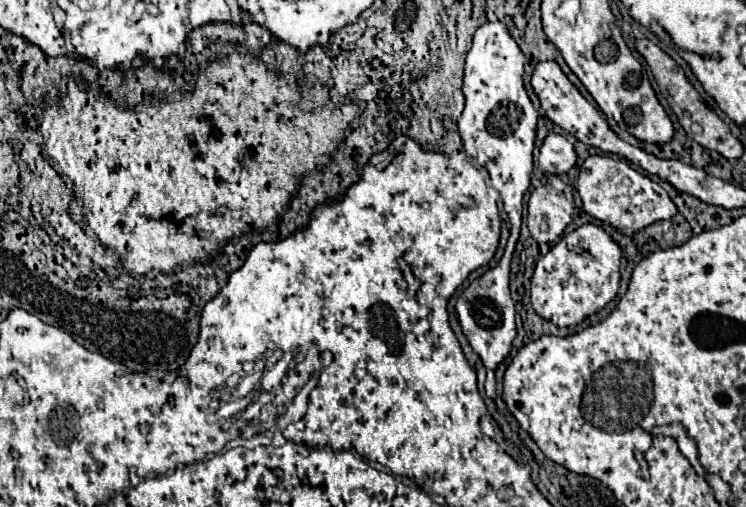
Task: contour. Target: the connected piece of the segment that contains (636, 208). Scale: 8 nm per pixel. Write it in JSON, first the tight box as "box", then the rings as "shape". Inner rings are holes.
{"box":[578,155,678,235],"shape":[[[594,155],[582,163],[578,175],[578,195],[590,217],[608,223],[622,235],[634,235],[636,231],[642,231],[656,221],[672,219],[678,213],[674,201],[658,183],[632,169],[626,161],[608,155]]]}

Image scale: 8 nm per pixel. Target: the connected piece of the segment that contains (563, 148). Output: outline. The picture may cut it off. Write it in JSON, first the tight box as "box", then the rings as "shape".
{"box":[540,133,576,175],"shape":[[[550,133],[540,147],[540,167],[548,173],[562,175],[576,165],[576,151],[572,143],[558,133]]]}

